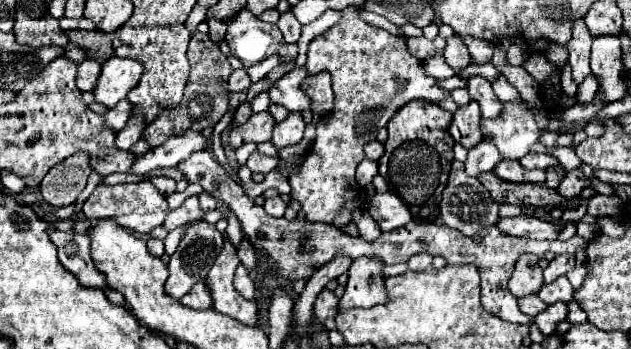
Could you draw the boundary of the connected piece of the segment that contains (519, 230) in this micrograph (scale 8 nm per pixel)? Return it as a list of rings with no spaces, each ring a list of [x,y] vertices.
[[[519,215],[519,217],[505,217],[499,219],[499,229],[507,235],[515,237],[527,237],[527,239],[557,239],[563,225],[555,225],[549,221],[543,221],[539,217]]]

